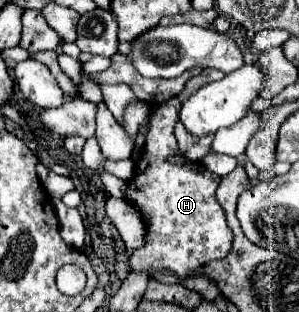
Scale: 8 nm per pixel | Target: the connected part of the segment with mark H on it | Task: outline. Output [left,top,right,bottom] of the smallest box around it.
[126,69,232,279]

